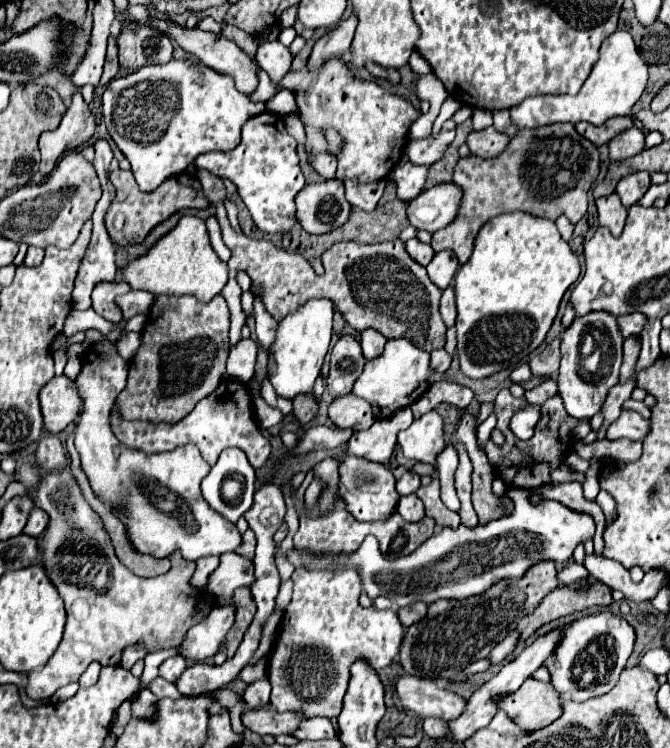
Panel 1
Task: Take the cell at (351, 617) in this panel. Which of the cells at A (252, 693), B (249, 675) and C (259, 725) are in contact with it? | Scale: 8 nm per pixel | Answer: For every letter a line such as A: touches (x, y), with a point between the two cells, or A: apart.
A: touches (270, 691)
B: touches (268, 666)
C: touches (289, 710)

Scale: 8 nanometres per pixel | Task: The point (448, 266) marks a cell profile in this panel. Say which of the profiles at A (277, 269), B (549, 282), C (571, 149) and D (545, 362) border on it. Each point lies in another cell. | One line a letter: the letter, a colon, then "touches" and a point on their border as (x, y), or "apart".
A: touches (432, 280)
B: touches (454, 274)
C: touches (453, 252)
D: apart

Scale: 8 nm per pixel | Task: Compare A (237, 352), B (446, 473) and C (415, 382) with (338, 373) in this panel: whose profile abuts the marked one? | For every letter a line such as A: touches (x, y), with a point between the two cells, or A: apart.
A: apart
B: apart
C: touches (358, 377)

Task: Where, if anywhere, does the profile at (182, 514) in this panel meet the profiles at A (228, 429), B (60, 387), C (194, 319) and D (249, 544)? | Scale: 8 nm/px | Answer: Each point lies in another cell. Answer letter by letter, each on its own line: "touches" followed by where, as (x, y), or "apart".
A: touches (158, 452)
B: touches (78, 397)
C: touches (125, 385)
D: touches (242, 542)

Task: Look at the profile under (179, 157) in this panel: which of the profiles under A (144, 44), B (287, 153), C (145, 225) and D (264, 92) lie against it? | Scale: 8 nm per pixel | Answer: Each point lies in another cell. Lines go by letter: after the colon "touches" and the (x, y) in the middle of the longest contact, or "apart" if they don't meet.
A: touches (151, 64)
B: touches (236, 144)
C: touches (158, 186)
D: touches (255, 101)

